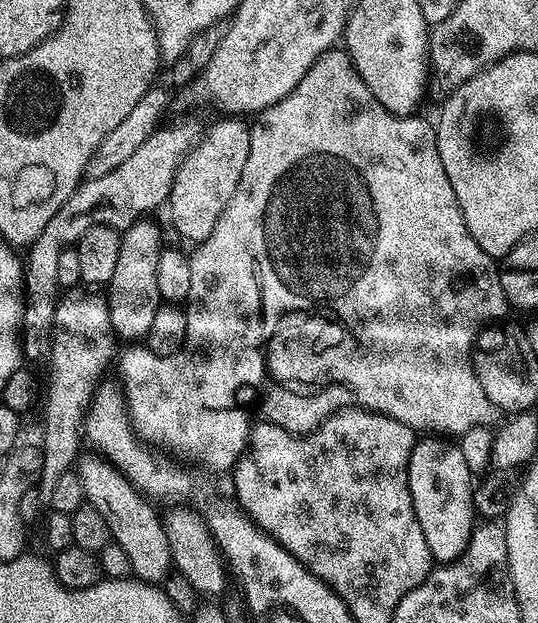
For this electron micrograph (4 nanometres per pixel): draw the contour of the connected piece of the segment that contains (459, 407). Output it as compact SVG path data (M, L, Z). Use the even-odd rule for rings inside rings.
M330 50L325 53L324 56L320 56L318 60L313 63L311 70L307 70L307 74L303 74L303 78L299 82L299 86L295 86L295 90L291 90L289 96L284 96L277 104L273 104L270 108L265 109L264 112L260 113L256 117L257 121L252 121L249 130L249 153L247 154L247 163L243 166L243 178L239 178L239 186L235 186L235 194L231 194L231 202L227 202L227 210L223 210L223 214L219 214L219 222L215 222L215 230L205 240L200 241L196 245L197 248L194 252L191 252L189 261L191 262L191 286L195 289L195 298L190 299L188 303L184 305L185 317L187 318L187 338L185 339L185 347L178 350L174 356L157 356L155 353L150 352L148 347L145 346L129 346L125 353L120 353L119 362L121 358L121 376L120 379L123 381L123 391L127 397L127 403L129 405L129 416L133 421L136 429L144 436L154 436L157 440L166 440L169 444L174 444L177 448L182 448L185 452L197 452L199 459L205 463L210 464L213 468L226 468L226 470L232 469L236 465L237 461L241 459L243 453L246 451L249 434L248 430L245 429L245 419L239 409L245 405L245 400L253 400L253 392L257 392L257 384L261 384L261 339L269 335L270 328L273 328L273 324L276 323L277 316L280 313L288 310L288 308L305 308L319 305L329 305L334 307L338 315L344 316L346 323L353 326L354 331L363 333L366 336L372 337L375 340L382 340L383 346L387 349L391 349L394 345L397 348L400 344L403 344L405 340L408 341L406 344L406 350L404 350L403 357L396 356L397 359L397 371L398 371L398 383L405 384L405 388L399 388L395 394L389 395L385 399L385 402L381 402L381 412L385 415L395 418L399 422L408 424L410 428L416 430L421 434L460 434L471 430L475 426L483 426L484 428L493 428L498 423L497 416L499 417L499 410L491 402L491 398L487 398L486 392L483 390L483 386L479 386L479 378L475 374L473 369L473 354L475 351L475 345L473 345L473 339L481 332L481 327L484 324L489 324L492 320L497 320L501 315L504 314L505 308L507 309L507 301L503 294L503 286L501 285L501 273L498 265L495 263L494 257L489 256L481 249L479 242L475 242L475 238L471 238L471 230L467 230L467 222L463 222L463 214L459 210L459 202L455 198L455 190L451 190L451 178L447 178L447 170L443 170L443 158L439 158L439 150L437 149L437 130L432 123L429 124L425 120L417 120L413 116L396 116L394 112L389 112L383 106L383 102L379 102L379 98L375 98L375 94L371 94L371 90L367 90L367 86L363 82L363 78L359 78L359 74L353 69L353 63L349 57L348 52L344 50ZM229 412L233 412L233 424L228 424L225 419L228 418Z

